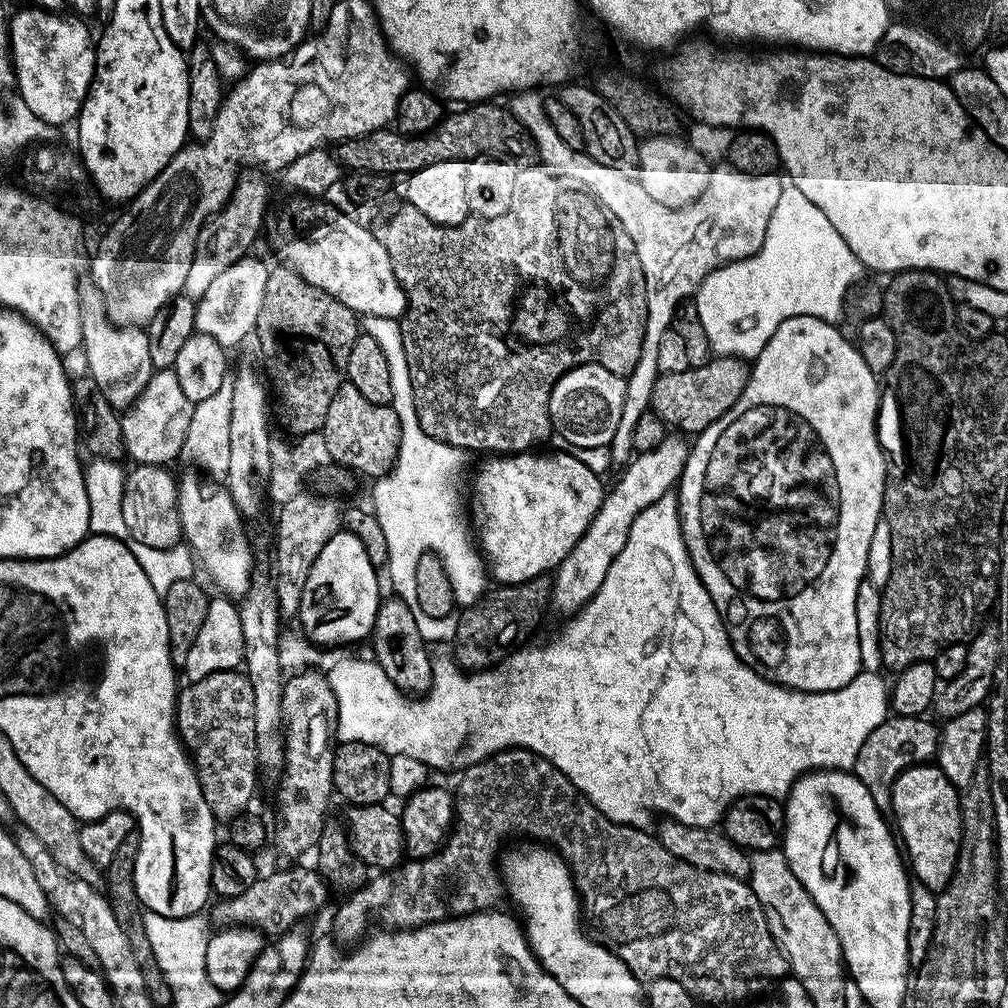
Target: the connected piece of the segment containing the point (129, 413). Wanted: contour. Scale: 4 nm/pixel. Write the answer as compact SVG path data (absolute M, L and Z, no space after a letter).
M157 369L153 373L150 382L148 382L147 386L143 388L143 392L139 399L137 399L135 403L123 413L123 416L121 417L120 429L123 431L123 443L127 457L131 457L133 459L132 462L136 464L158 465L160 467L169 465L170 461L176 459L179 454L183 453L183 450L185 449L186 434L188 434L188 428L190 427L190 420L192 420L193 408L194 405L192 405L189 399L186 398L186 394L184 394L182 391L182 386L180 386L178 383L178 376L175 369Z

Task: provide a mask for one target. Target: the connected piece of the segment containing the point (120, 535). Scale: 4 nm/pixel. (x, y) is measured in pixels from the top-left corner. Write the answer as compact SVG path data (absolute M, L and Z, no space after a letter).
M99 458L93 459L91 461L92 465L87 465L86 471L84 473L84 485L86 486L86 494L88 495L88 501L90 502L90 522L88 523L88 531L93 536L109 536L110 538L114 538L115 540L122 540L124 544L128 547L129 550L132 551L134 554L134 558L138 558L138 562L142 566L142 570L146 570L146 578L150 578L150 586L154 586L154 590L158 593L163 593L166 590L170 590L170 586L174 586L174 582L182 582L183 580L191 580L198 572L198 564L197 561L194 559L191 551L187 547L184 546L177 546L174 548L169 548L167 550L162 548L151 548L150 546L146 546L144 543L141 542L138 538L134 538L133 536L128 535L128 531L126 530L126 518L122 518L122 494L124 493L124 478L126 475L125 469L120 469L121 466L115 460L102 460Z

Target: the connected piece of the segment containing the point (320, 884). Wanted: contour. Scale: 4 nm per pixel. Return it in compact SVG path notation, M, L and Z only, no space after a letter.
M315 867L284 868L281 872L261 875L242 894L217 899L211 905L210 920L220 928L254 928L268 938L283 936L297 927L299 920L312 916L328 900L327 880Z

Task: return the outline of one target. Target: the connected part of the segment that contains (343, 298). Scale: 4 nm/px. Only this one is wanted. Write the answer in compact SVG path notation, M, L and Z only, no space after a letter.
M292 198L284 208L276 224L276 248L287 267L294 269L310 286L338 298L352 312L361 317L378 315L382 318L397 319L408 311L408 296L394 274L390 254L382 246L379 235L352 216L339 212L332 204L323 204L320 198Z

